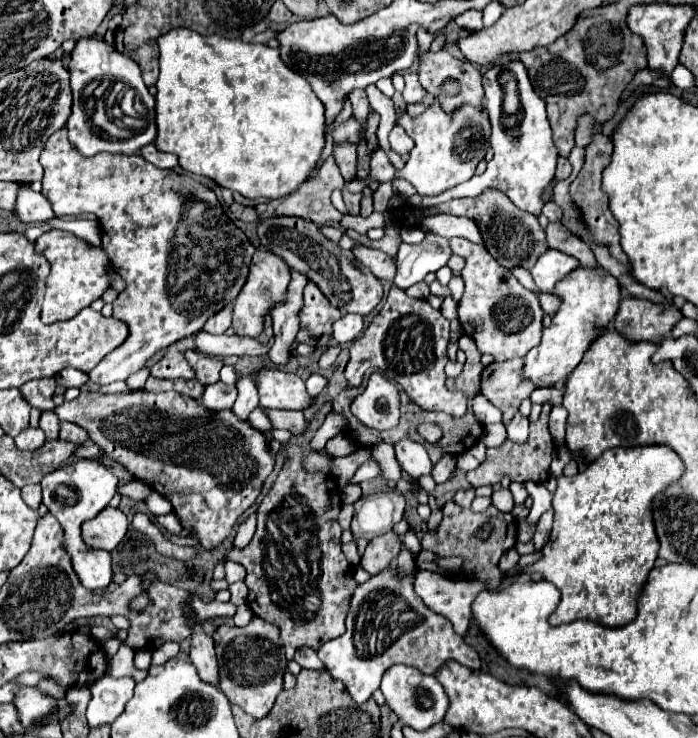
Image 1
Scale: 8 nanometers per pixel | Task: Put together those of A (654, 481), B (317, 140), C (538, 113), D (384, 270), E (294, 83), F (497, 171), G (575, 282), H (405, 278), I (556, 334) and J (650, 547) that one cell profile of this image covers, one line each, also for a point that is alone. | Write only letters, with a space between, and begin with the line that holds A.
A J
B E
C F
D
G I
H

